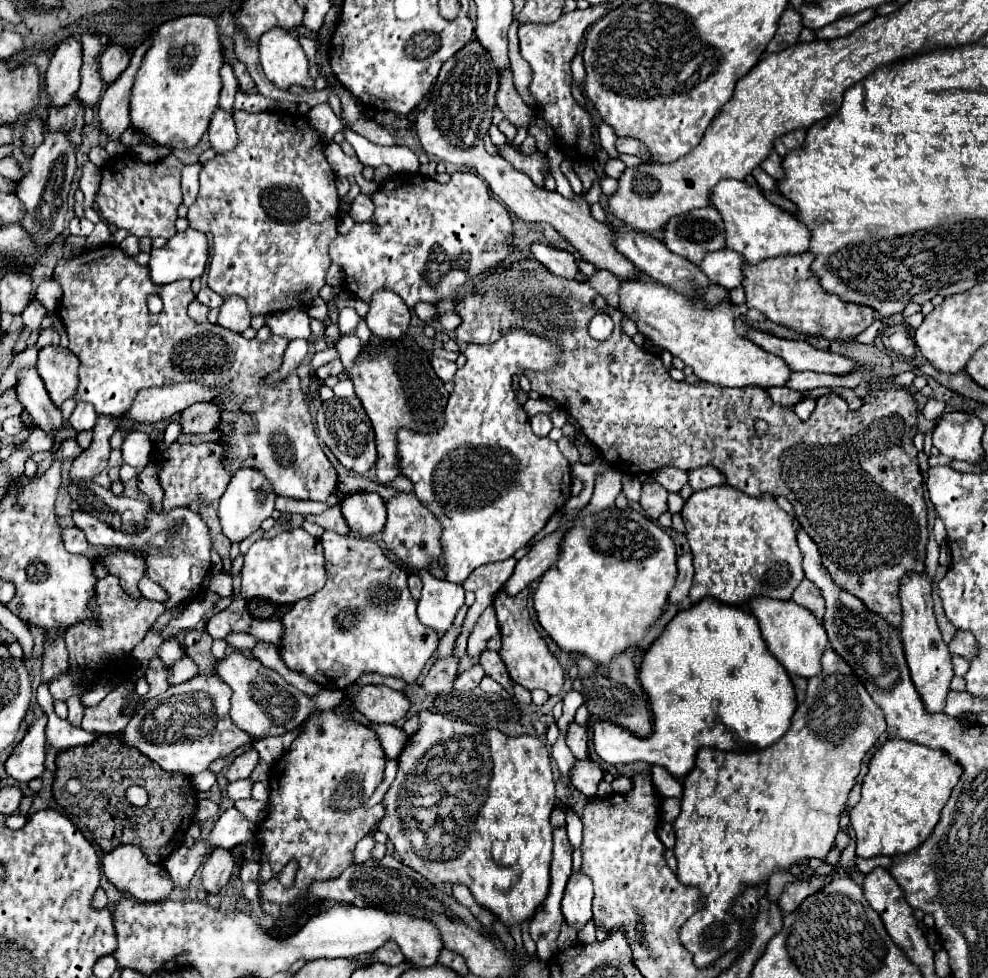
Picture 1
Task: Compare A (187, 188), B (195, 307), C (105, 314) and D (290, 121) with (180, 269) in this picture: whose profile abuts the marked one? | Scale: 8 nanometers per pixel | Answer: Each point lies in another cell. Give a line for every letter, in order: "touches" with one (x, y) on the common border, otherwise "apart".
A: apart
B: apart
C: touches (164, 283)
D: touches (199, 231)

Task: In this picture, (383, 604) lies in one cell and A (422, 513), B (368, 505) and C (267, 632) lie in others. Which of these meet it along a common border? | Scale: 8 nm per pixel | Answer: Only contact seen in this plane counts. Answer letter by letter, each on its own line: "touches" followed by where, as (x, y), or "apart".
A: touches (383, 550)
B: touches (362, 536)
C: touches (284, 631)

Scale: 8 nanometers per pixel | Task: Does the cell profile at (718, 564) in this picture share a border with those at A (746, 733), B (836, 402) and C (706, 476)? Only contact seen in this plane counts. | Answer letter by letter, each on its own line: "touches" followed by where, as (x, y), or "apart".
A: touches (720, 601)
B: touches (747, 493)
C: touches (710, 487)

